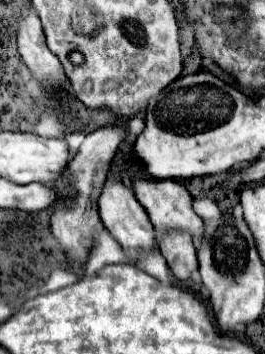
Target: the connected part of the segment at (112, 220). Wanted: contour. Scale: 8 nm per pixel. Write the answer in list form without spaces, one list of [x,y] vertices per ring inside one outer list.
[[[107,175],[103,187],[101,187],[101,195],[97,199],[97,207],[99,207],[99,215],[103,225],[111,231],[111,235],[121,243],[121,247],[125,249],[125,253],[135,259],[139,249],[151,249],[155,245],[155,229],[149,223],[149,217],[143,209],[143,205],[137,201],[135,193],[131,187],[123,185],[119,179],[115,179],[113,175]]]

